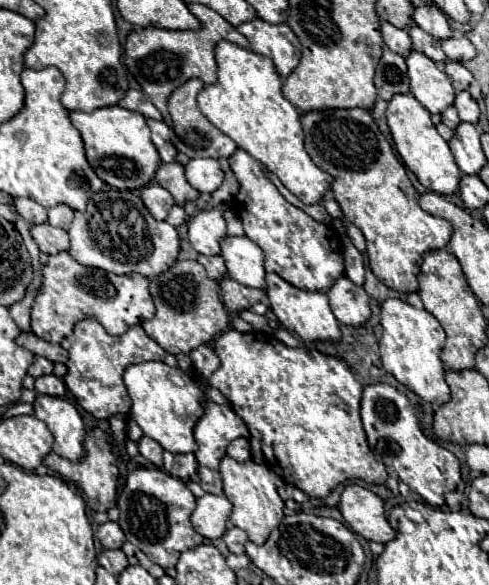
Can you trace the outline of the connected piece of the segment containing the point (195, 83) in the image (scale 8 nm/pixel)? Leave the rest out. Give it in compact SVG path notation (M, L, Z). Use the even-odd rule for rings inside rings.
M189 79L185 81L179 89L173 91L173 95L169 97L167 109L169 115L173 119L173 131L175 135L191 149L191 157L213 157L213 159L221 159L221 157L231 157L237 151L235 141L231 141L225 133L221 133L199 109L197 109L197 93L205 87L205 83L201 83L201 79Z

